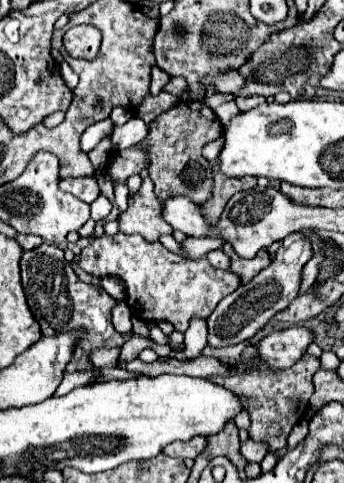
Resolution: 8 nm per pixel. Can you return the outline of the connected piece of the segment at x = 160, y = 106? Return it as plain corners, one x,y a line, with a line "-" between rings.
160,92
158,96
148,94
148,98
144,98
140,104
142,104
142,106
138,106
132,114
134,114
136,118
142,118
142,120
148,124
148,122
152,122
158,114
162,114
162,112
166,112
168,108
176,106
176,104
178,104
178,98
176,98
176,96
170,96
168,92

